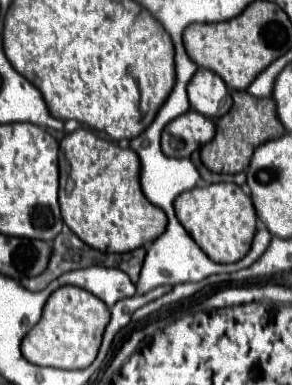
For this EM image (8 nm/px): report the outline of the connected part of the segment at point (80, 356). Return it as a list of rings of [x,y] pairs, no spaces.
[[[64,285],[48,297],[40,321],[22,339],[22,355],[30,363],[40,367],[84,369],[96,359],[102,333],[108,321],[110,321],[110,311],[98,297],[80,287]]]

